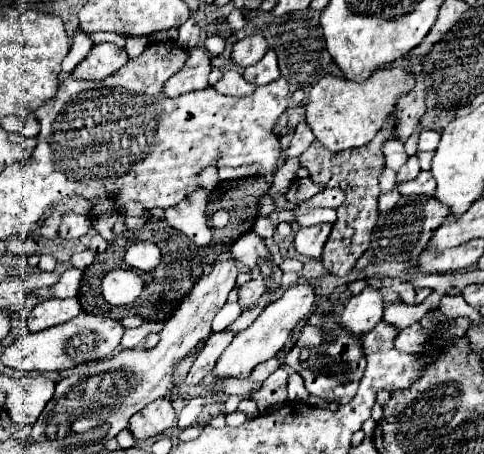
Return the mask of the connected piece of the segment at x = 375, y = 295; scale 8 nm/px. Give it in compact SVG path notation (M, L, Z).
M367 285L361 293L347 301L339 319L347 331L351 331L355 337L361 337L383 319L383 309L383 295L373 285Z

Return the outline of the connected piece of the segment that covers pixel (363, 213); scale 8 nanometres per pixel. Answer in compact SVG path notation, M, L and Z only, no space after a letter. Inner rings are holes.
M393 117L385 123L385 129L381 129L373 141L369 141L363 147L341 151L341 153L329 153L319 141L313 141L311 147L299 157L301 167L305 167L311 173L311 179L315 183L321 183L325 187L339 187L345 191L347 199L337 209L337 223L333 225L333 231L329 235L329 241L323 249L323 265L331 275L345 277L355 267L355 261L369 249L369 235L377 223L379 211L377 211L377 197L379 197L379 175L385 167L385 157L381 153L381 145L387 139L393 139Z

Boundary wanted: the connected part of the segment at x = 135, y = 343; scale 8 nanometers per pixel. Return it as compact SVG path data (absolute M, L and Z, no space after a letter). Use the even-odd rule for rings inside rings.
M129 329L129 331L125 331L125 335L123 335L121 347L131 349L131 347L139 347L141 343L143 343L143 339L141 339L141 335L139 335L139 329Z

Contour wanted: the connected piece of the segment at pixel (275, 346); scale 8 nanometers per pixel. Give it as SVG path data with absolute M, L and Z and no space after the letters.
M293 285L293 287L289 287L279 301L265 307L265 311L255 319L255 323L251 327L247 327L245 331L235 335L235 339L221 353L221 357L219 357L219 361L213 369L215 377L219 381L231 379L231 377L247 379L259 363L265 363L271 357L277 357L277 353L285 347L287 339L291 337L295 325L305 321L305 317L311 313L313 303L315 303L315 287L313 285Z

